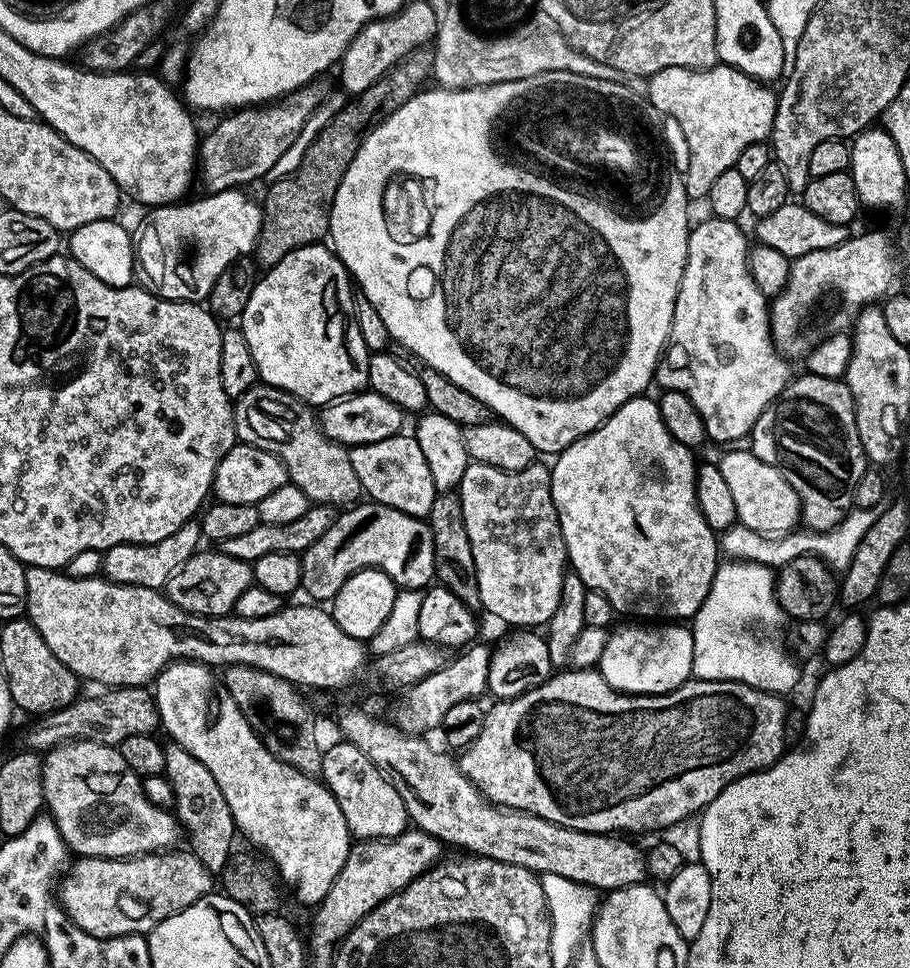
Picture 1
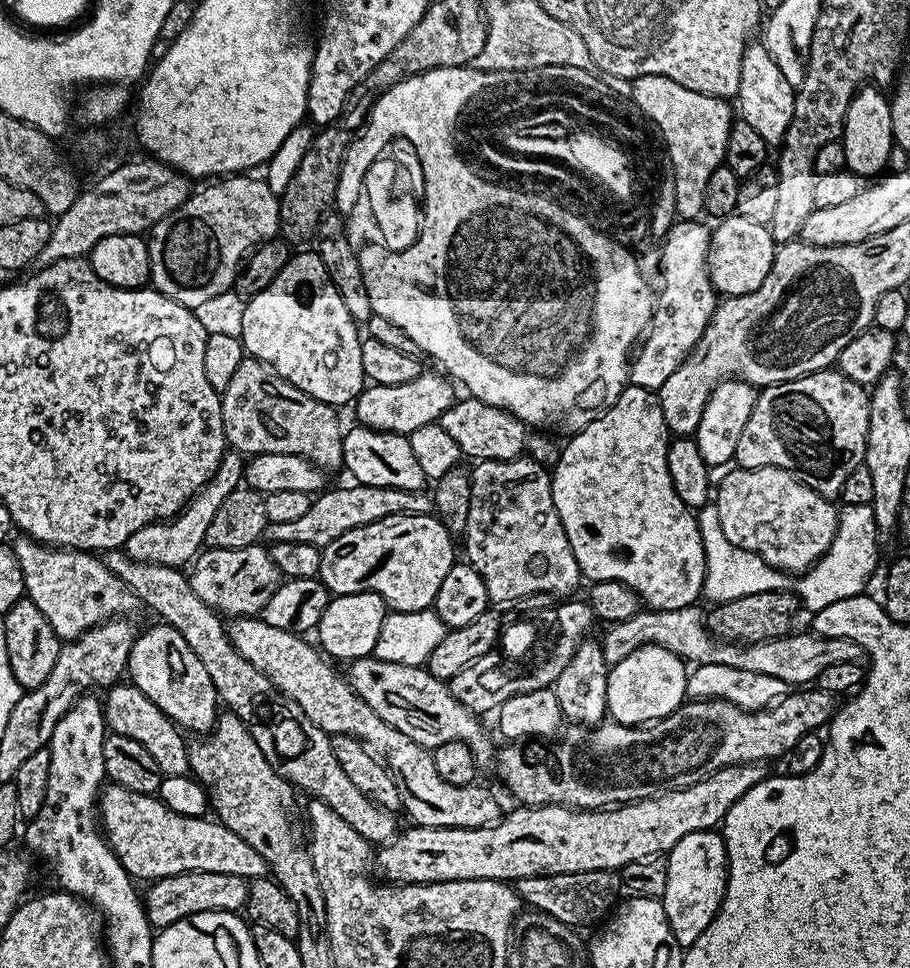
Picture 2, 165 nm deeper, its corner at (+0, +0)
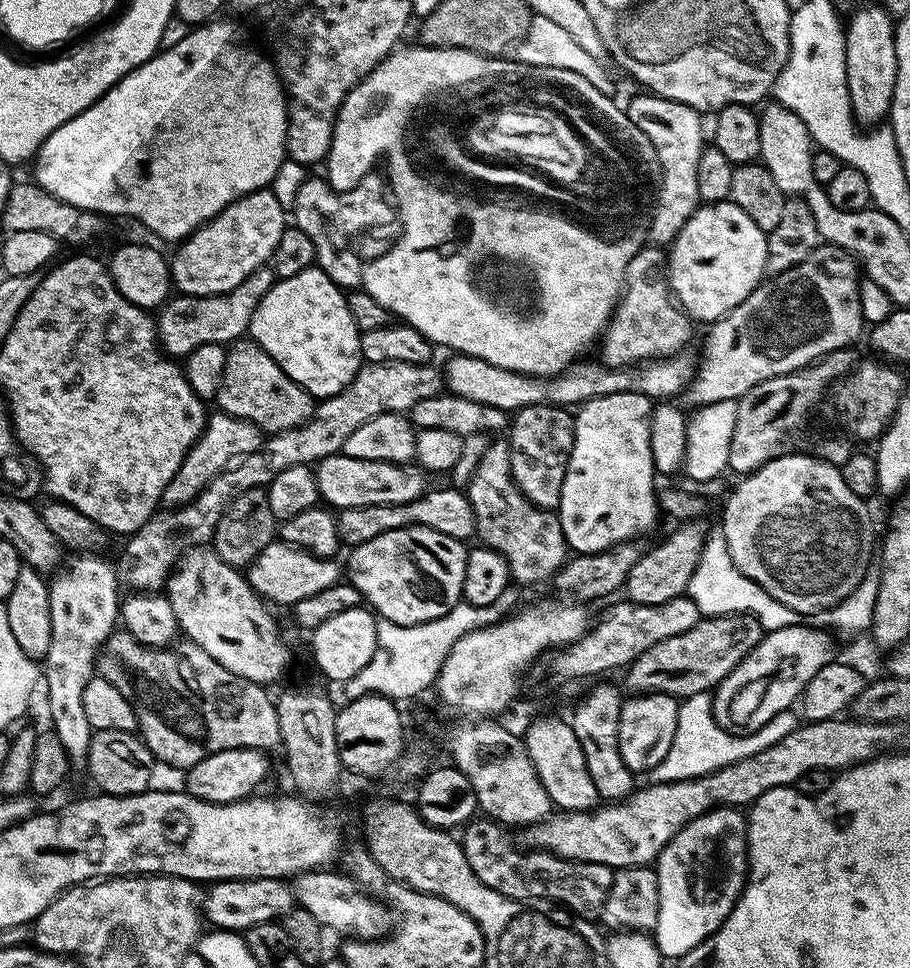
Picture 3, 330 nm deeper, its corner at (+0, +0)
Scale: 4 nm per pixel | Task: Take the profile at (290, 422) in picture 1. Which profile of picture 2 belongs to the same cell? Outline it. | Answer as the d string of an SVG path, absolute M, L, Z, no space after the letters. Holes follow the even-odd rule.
M245 358L242 366L238 366L234 379L220 398L222 406L222 422L224 423L224 439L235 451L241 454L298 454L310 463L322 469L340 468L344 462L344 434L340 428L340 420L336 417L337 409L331 404L310 398L302 390L298 390L290 382L286 382L277 372L273 372L261 360Z

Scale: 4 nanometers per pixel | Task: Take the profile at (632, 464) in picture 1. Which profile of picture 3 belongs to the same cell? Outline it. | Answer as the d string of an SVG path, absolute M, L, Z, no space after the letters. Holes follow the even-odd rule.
M637 392L606 394L579 405L574 416L574 446L566 466L558 509L564 543L573 553L604 552L615 544L635 541L639 532L648 532L655 526L658 513L658 473L650 454L648 425L653 407L649 397Z

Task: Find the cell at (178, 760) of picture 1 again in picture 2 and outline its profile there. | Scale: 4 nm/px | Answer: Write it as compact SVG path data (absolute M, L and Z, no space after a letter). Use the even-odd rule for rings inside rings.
M130 682L113 684L103 697L102 707L107 731L118 736L134 738L134 742L146 746L150 758L158 762L158 770L161 774L164 776L189 775L189 741L184 740L185 733L162 710L158 710L158 706L154 706L154 702L150 702L150 698L142 694L142 690L138 690Z

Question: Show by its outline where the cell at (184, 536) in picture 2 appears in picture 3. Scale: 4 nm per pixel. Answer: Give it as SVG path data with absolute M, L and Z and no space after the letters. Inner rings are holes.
M219 410L213 411L206 420L206 427L196 439L196 443L186 454L180 469L170 478L162 497L162 504L165 509L175 510L183 508L202 491L216 475L224 471L233 462L246 455L247 452L258 450L262 446L266 436L261 428L254 422L243 420L237 416L231 416L228 412Z

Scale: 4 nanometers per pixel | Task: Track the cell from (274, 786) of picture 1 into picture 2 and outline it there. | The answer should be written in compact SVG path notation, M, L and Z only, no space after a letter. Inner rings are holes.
M156 622L153 628L137 635L132 641L132 649L128 655L127 675L130 683L158 710L162 710L181 729L193 728L196 734L207 734L216 727L218 697L214 682L210 682L210 674L206 674L206 666L198 662L198 654L186 646L186 638L178 630L163 622Z

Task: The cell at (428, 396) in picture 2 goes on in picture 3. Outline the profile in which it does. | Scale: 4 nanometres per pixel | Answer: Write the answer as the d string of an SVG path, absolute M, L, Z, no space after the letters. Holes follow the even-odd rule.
M456 354L451 357L453 360L448 364L448 372L446 368L446 388L453 396L470 398L470 402L482 402L486 406L501 408L509 414L531 404L579 406L587 400L623 392L637 392L649 398L676 398L684 391L694 371L693 361L688 361L686 357L687 355L684 354L665 356L637 363L627 370L620 366L609 366L603 362L597 362L593 368L584 364L585 362L577 362L557 376L541 378L502 370L502 366L494 366L482 358Z

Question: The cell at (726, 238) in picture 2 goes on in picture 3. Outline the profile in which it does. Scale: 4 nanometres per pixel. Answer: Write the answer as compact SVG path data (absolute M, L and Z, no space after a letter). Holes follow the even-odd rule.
M730 202L704 204L685 222L666 256L666 280L679 307L693 321L721 320L765 279L768 238Z

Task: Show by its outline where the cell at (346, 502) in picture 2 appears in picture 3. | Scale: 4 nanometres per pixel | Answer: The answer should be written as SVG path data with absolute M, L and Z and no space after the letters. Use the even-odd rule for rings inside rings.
M451 486L425 491L417 500L405 504L379 504L378 506L358 506L357 508L341 508L335 513L336 529L340 535L341 545L355 546L362 542L370 542L370 538L378 538L378 534L386 534L386 530L410 528L421 524L424 528L438 530L442 534L452 536L456 540L471 541L476 536L476 519L472 503L461 489Z

